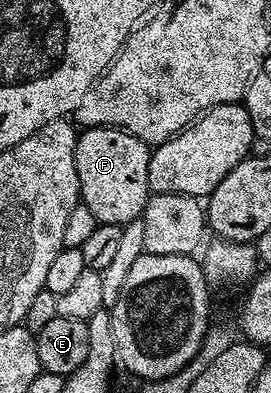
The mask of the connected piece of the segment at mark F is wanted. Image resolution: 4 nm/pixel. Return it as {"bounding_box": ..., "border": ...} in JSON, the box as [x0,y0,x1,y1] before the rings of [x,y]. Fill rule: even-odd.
{"bounding_box":[76,127,152,225],"border":[[[87,127],[76,141],[76,177],[80,202],[88,205],[99,223],[117,223],[125,225],[139,218],[152,194],[148,185],[148,161],[151,148],[127,131],[118,127]]]}

